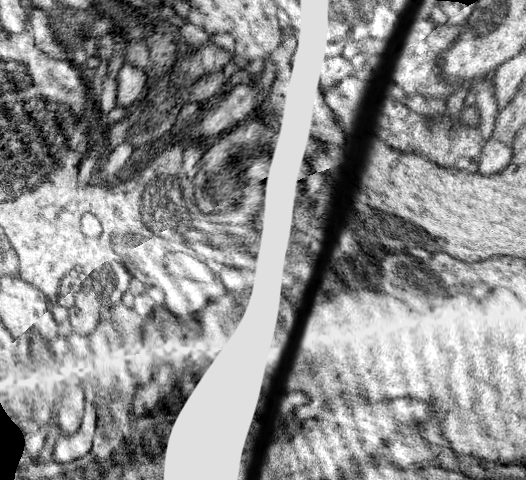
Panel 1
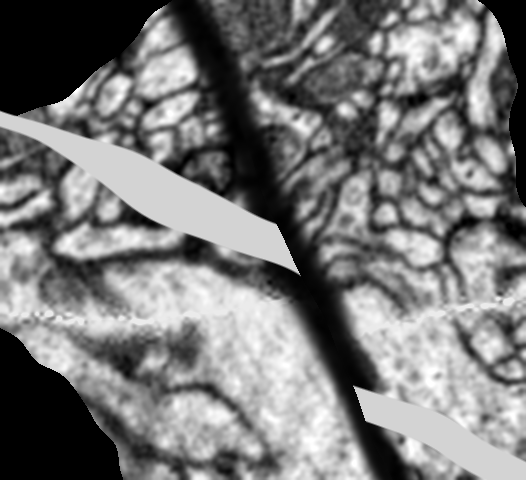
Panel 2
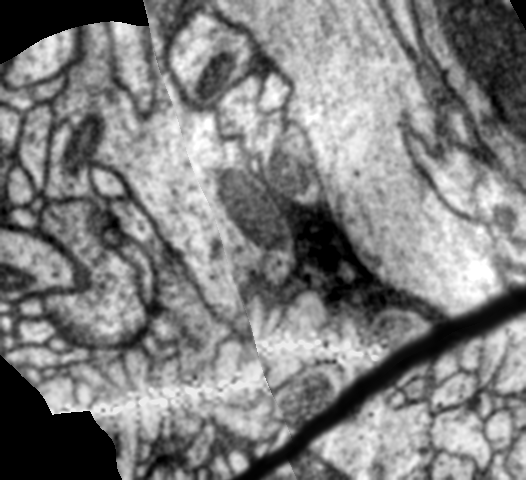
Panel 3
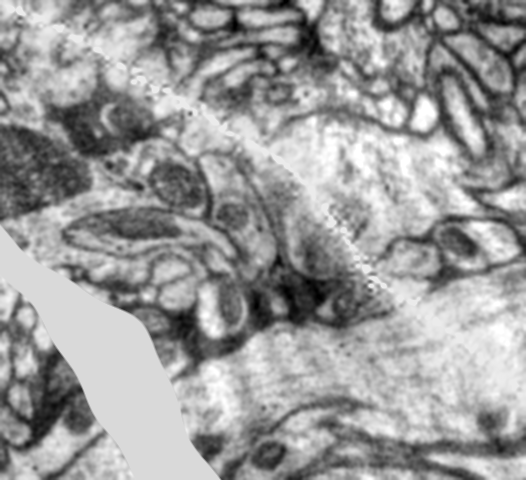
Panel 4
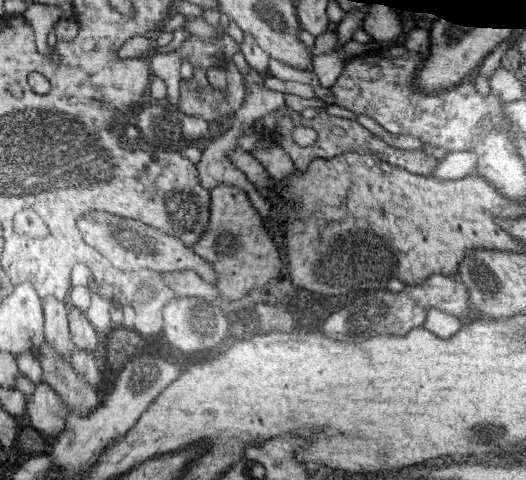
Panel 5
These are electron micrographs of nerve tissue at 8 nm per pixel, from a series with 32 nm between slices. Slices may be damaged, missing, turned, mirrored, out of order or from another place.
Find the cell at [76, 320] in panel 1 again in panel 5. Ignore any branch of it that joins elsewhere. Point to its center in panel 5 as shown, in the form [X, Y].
[56, 315]

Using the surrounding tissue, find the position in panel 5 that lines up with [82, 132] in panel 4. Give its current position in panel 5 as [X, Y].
[117, 125]

